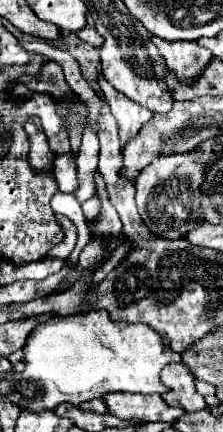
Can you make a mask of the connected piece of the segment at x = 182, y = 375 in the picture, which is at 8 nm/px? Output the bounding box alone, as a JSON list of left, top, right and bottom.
[163,365,207,411]

